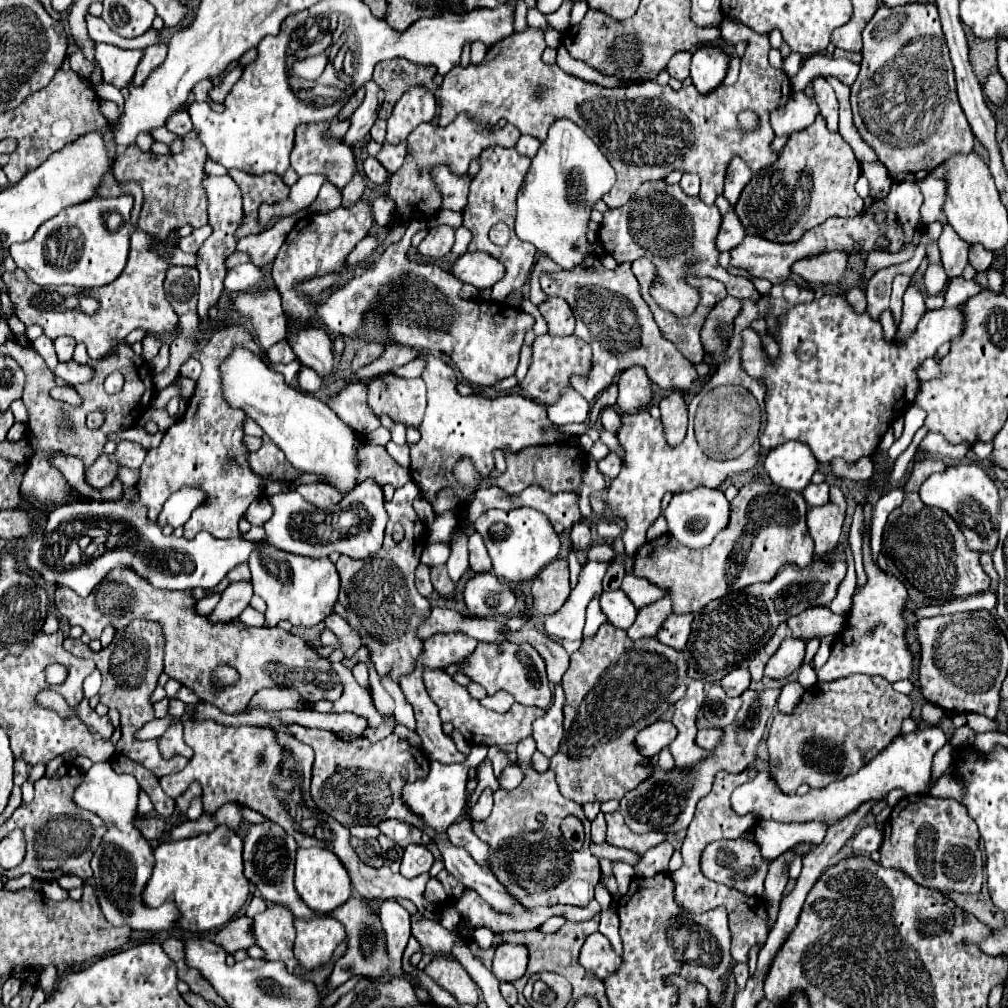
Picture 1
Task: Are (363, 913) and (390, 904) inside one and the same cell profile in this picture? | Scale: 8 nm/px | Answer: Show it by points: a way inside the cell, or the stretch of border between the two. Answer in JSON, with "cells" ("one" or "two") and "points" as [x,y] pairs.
{"cells":"two","points":[[377,907],[377,910],[380,913],[383,922],[383,929],[387,934],[388,950],[390,953],[390,958],[392,959],[390,973]]}

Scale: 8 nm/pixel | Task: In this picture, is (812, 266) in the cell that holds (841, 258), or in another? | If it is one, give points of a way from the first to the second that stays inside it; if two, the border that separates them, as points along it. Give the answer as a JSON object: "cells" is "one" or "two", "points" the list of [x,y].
{"cells":"one","points":[[827,258]]}

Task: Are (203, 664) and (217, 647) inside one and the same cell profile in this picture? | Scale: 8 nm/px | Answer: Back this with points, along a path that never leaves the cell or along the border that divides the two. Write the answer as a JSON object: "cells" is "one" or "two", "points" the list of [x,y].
{"cells":"one","points":[[206,653]]}

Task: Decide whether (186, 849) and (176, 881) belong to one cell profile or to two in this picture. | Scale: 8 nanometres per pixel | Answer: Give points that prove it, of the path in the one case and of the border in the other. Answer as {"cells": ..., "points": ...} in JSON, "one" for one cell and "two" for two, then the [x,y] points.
{"cells":"one","points":[[175,865]]}

